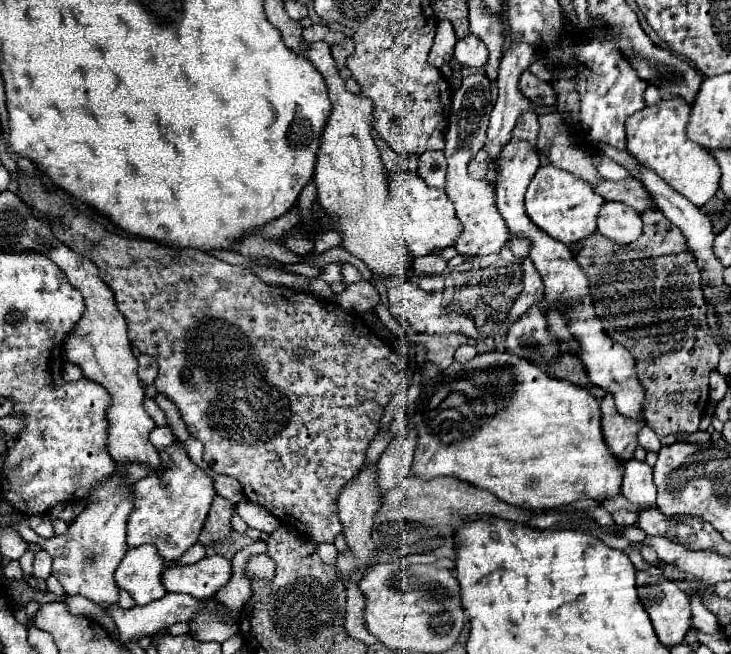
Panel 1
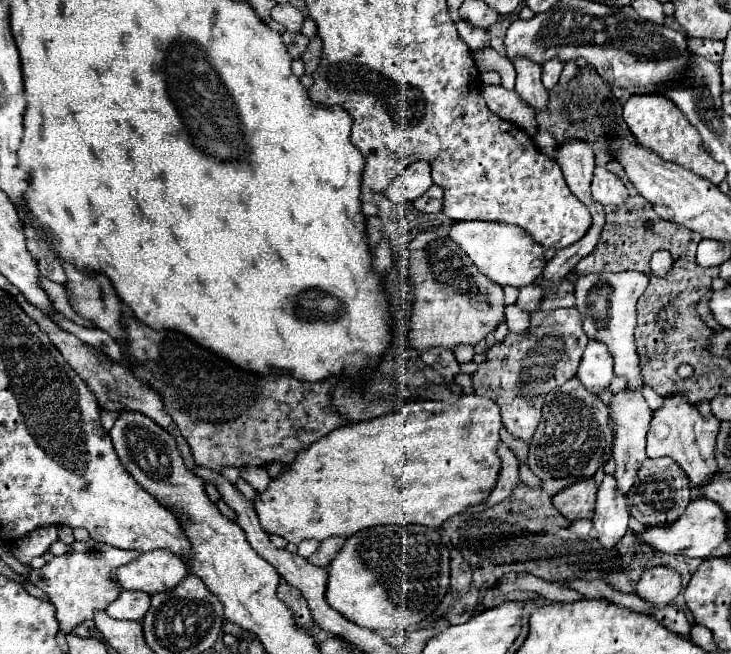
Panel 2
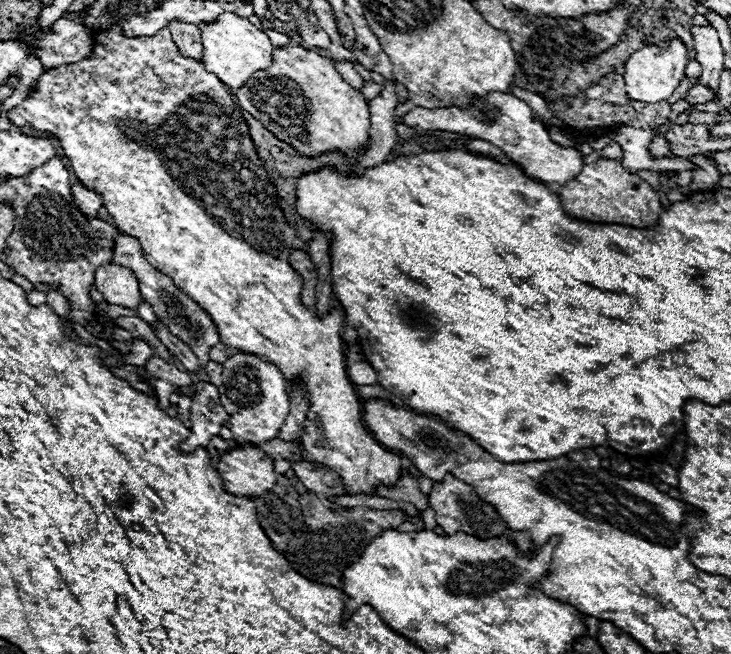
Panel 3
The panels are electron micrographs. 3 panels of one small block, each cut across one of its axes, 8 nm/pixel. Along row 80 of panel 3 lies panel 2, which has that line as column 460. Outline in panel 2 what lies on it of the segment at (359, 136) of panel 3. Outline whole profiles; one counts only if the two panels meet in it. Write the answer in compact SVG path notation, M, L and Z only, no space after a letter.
M422 232L410 242L410 252L402 254L400 262L404 260L408 260L416 296L410 318L410 342L416 350L454 350L460 344L476 346L504 320L502 286L488 280L454 240L440 238L436 232Z

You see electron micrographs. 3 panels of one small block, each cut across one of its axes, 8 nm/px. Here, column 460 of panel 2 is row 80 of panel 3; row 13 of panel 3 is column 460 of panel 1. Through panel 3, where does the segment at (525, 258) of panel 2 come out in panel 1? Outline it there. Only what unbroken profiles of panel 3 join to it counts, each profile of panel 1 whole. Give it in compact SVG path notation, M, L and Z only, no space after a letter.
M394 172L394 174L388 174L388 196L396 198L404 208L402 240L410 248L412 256L426 256L434 248L446 248L454 244L462 226L458 224L454 216L454 206L446 198L444 190L428 188L428 184L414 172Z

